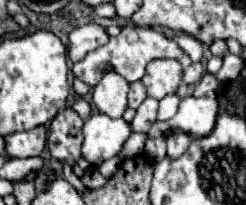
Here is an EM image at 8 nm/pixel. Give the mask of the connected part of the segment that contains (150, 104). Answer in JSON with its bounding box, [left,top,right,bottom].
[132,97,158,133]

